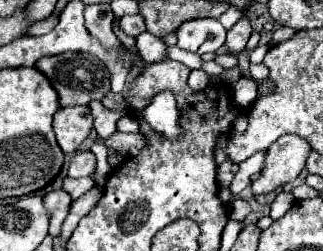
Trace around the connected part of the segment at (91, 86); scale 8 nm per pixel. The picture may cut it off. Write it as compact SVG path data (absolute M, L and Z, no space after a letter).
M64 52L56 56L44 56L34 64L34 68L48 76L52 88L58 92L60 106L78 106L88 104L90 100L102 100L104 94L110 90L106 66L96 56L86 52Z

